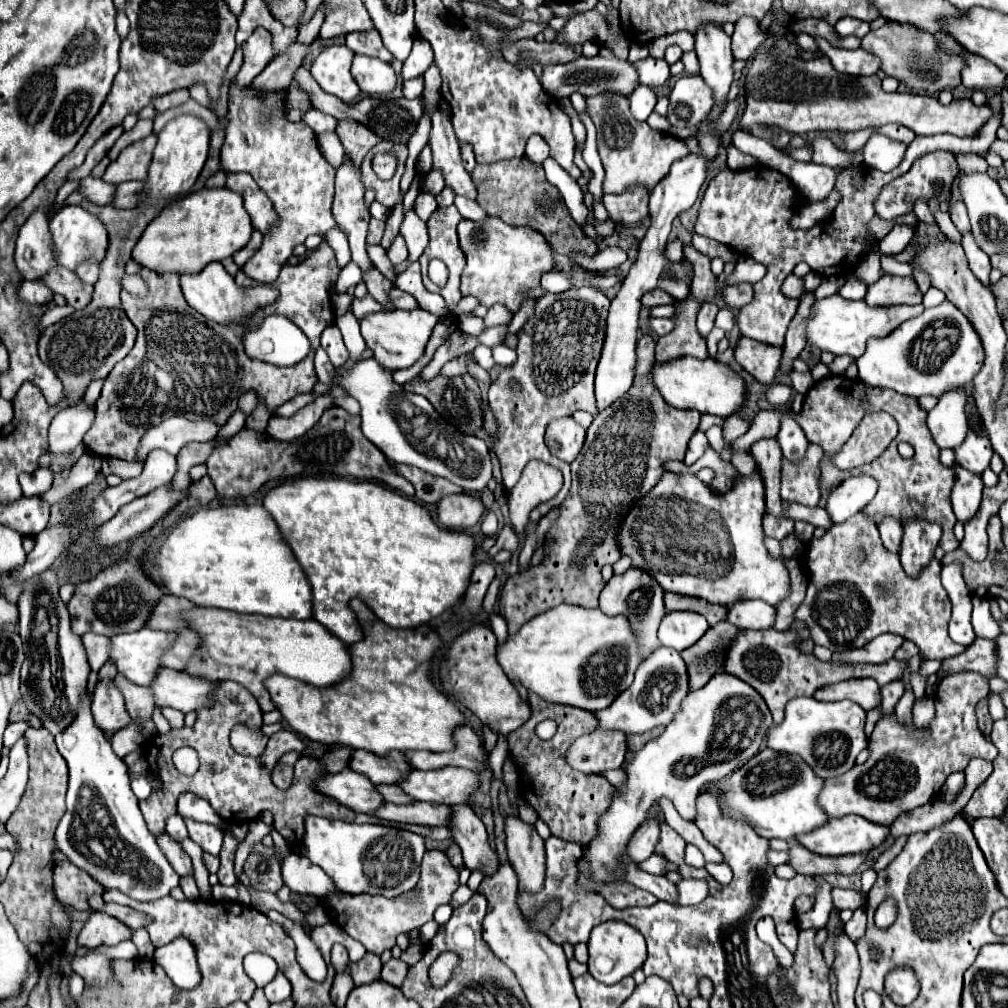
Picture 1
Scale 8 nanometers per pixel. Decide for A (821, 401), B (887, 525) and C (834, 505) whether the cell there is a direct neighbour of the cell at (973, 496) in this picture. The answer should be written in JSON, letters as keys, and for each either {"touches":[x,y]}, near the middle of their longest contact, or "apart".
{"A":{"touches":[950,495]},"B":"apart","C":"apart"}

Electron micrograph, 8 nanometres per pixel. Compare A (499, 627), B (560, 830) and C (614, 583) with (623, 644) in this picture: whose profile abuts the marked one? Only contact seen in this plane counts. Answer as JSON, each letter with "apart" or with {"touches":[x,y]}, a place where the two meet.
{"A":{"touches":[504,639]},"B":{"touches":[560,703]},"C":{"touches":[629,627]}}

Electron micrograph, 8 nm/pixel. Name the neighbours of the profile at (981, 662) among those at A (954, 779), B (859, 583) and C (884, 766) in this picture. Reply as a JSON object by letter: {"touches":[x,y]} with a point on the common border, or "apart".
{"A":"apart","B":{"touches":[954,655]},"C":{"touches":[964,671]}}

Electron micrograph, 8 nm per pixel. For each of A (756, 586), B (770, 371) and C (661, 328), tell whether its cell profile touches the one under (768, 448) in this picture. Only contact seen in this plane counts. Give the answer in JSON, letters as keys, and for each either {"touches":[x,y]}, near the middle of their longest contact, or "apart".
{"A":{"touches":[763,489]},"B":"apart","C":"apart"}

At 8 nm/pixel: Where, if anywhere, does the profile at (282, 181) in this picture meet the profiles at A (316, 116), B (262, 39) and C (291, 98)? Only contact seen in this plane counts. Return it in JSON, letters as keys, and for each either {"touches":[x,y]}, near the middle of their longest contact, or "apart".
{"A":{"touches":[309,127]},"B":{"touches":[237,86]},"C":{"touches":[284,111]}}

